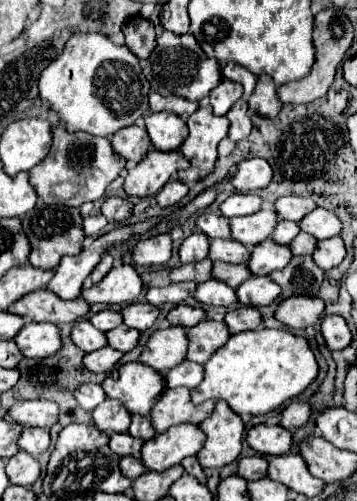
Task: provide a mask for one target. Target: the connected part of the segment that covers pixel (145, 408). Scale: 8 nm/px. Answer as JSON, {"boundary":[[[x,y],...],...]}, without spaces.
{"boundary":[[[129,362],[119,366],[101,386],[109,398],[121,400],[131,414],[149,416],[165,390],[165,380],[151,366]]]}

